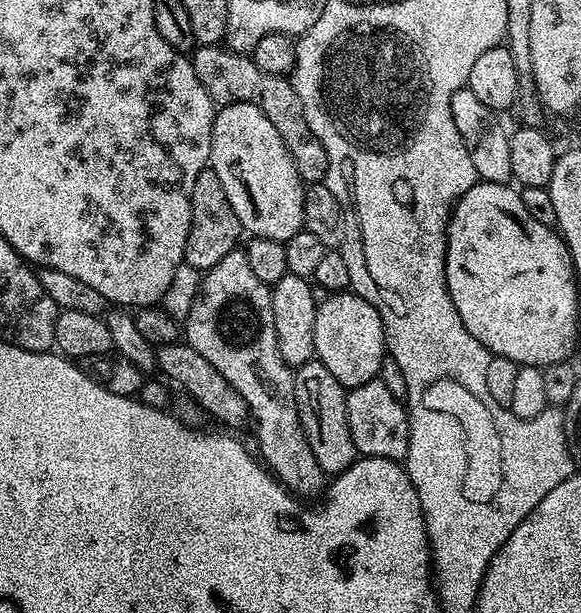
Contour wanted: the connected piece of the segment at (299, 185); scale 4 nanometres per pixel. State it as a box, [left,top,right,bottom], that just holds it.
[209,103,306,242]

